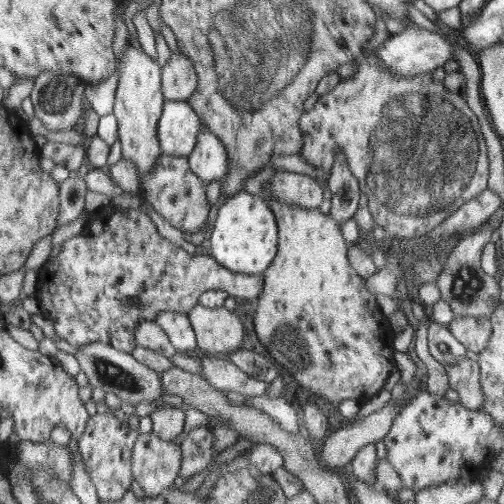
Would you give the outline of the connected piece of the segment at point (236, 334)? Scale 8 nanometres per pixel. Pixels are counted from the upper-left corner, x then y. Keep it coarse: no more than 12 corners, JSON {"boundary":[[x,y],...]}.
{"boundary":[[202,303],[187,315],[197,353],[225,357],[240,346],[240,318]]}

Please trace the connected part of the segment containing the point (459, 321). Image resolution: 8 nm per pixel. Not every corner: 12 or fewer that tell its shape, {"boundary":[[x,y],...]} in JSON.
{"boundary":[[458,315],[450,332],[480,353],[492,334],[491,319]]}

